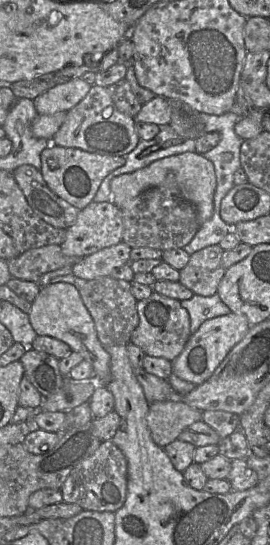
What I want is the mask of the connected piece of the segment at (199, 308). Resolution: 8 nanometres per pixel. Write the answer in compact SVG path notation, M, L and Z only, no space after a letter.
M217 293L210 297L194 294L189 300L180 303L189 313L191 334L195 333L206 320L231 313L231 309Z

